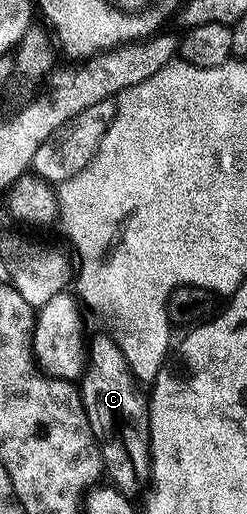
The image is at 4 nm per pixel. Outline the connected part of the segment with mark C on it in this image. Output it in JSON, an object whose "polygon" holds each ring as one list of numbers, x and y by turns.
{"polygon":[[101,333,102,334,96,335,92,340,90,338,88,342,88,361,85,363,85,369,82,371,82,377,80,379,82,403,84,404,84,412,88,416,88,424,92,424,92,432,96,436,99,446,102,447,102,464,105,477,109,479,117,489,121,490,123,494,134,496,134,493,138,490,138,482,145,483,150,476,150,412,147,403,144,401,143,391,142,394,138,391,138,389,140,389,139,383,136,381,134,375,130,373,128,360,124,360,124,352,120,352,120,348,115,344,109,333]]}

